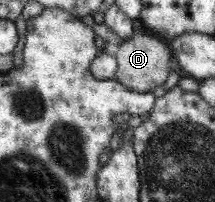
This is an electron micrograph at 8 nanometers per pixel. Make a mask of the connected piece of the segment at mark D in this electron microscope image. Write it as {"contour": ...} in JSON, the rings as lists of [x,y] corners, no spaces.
{"contour":[[[143,28],[137,29],[127,40],[121,41],[112,51],[116,60],[115,81],[137,93],[149,93],[153,87],[161,85],[169,73],[169,49],[155,39],[155,35],[145,35]]]}

